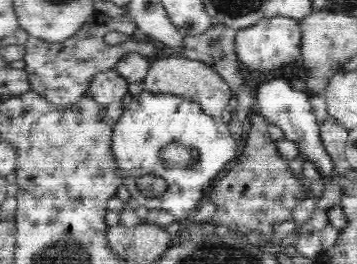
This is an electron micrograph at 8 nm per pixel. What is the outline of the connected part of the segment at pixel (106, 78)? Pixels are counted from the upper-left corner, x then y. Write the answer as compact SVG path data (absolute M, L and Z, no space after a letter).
M116 68L106 69L94 76L88 86L88 94L106 107L126 96L126 92L129 92L128 84L128 79L120 75Z

